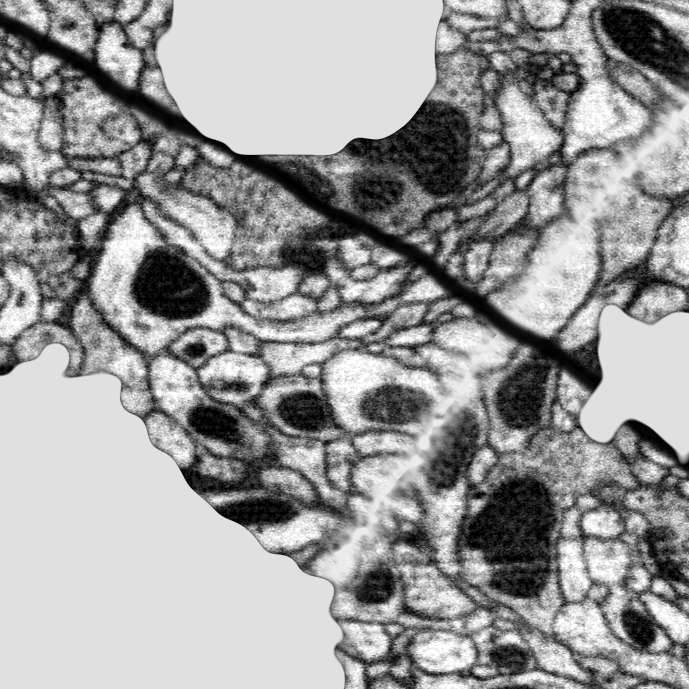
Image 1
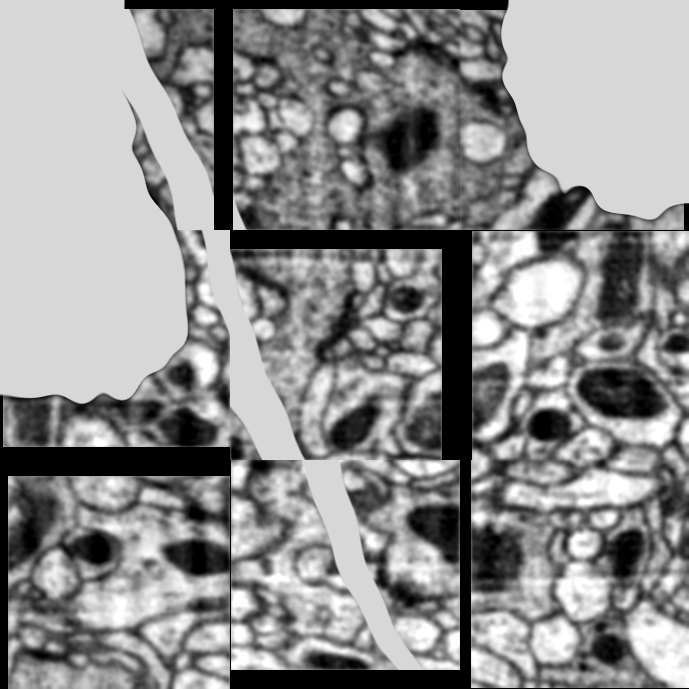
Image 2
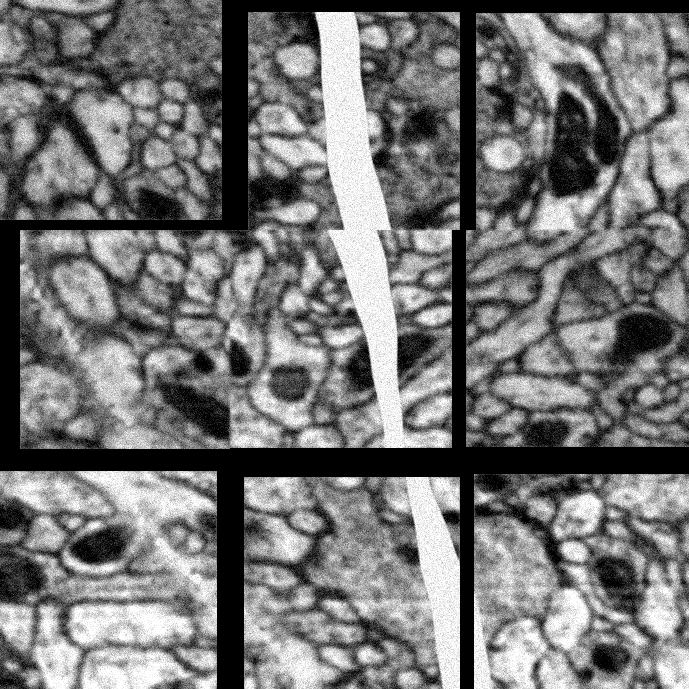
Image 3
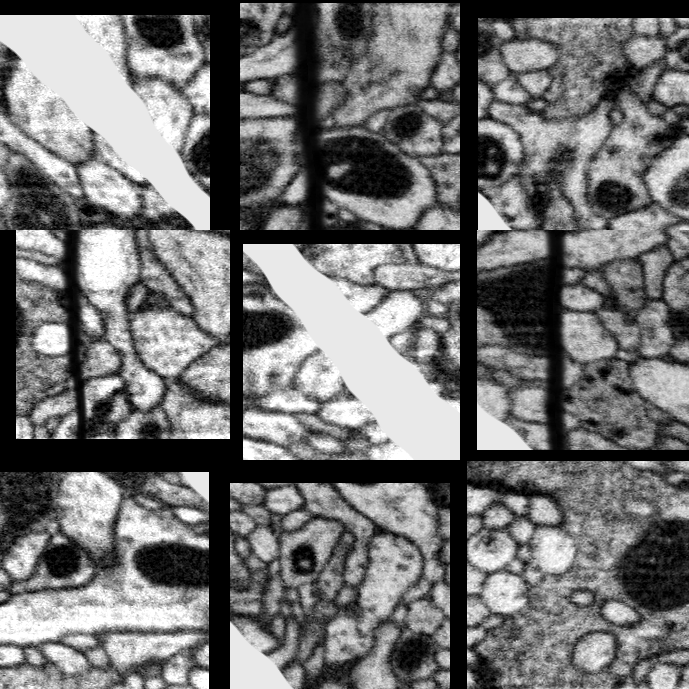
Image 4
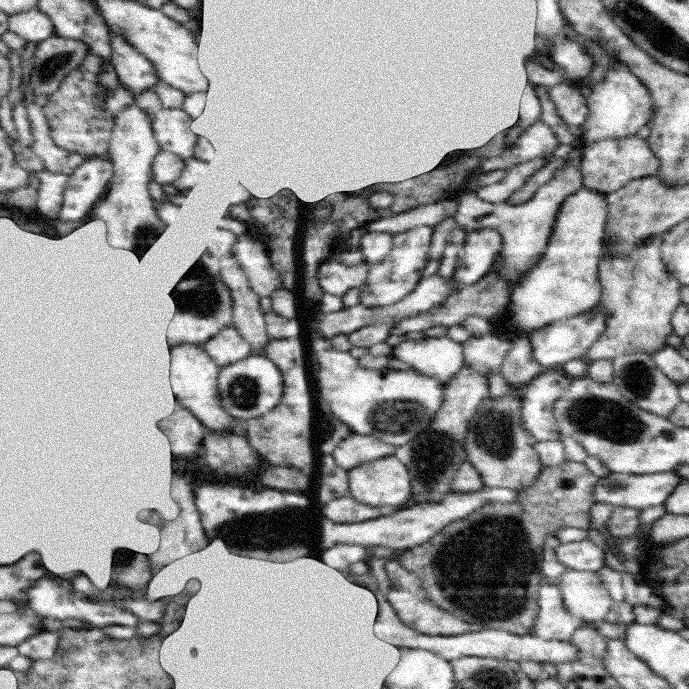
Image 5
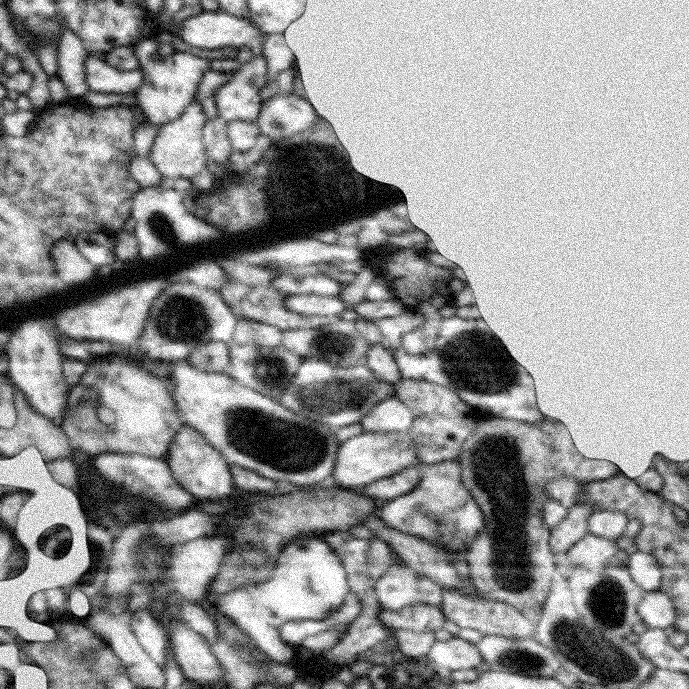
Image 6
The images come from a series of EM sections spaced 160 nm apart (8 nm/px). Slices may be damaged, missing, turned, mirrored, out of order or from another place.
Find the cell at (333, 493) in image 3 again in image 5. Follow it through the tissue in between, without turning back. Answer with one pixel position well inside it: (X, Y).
(503, 596)

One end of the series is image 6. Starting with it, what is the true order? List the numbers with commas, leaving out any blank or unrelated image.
6, 1, 5, 4, 2, 3

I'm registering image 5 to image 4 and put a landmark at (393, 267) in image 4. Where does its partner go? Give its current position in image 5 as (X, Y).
(336, 506)

